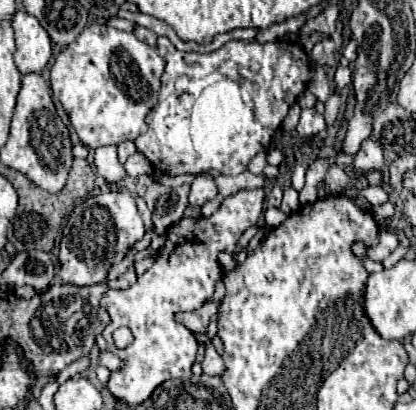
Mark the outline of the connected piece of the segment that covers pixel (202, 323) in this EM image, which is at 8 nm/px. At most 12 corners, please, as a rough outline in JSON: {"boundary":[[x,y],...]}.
{"boundary":[[206,300],[198,310],[178,312],[174,320],[192,332],[204,332],[218,304]]}

